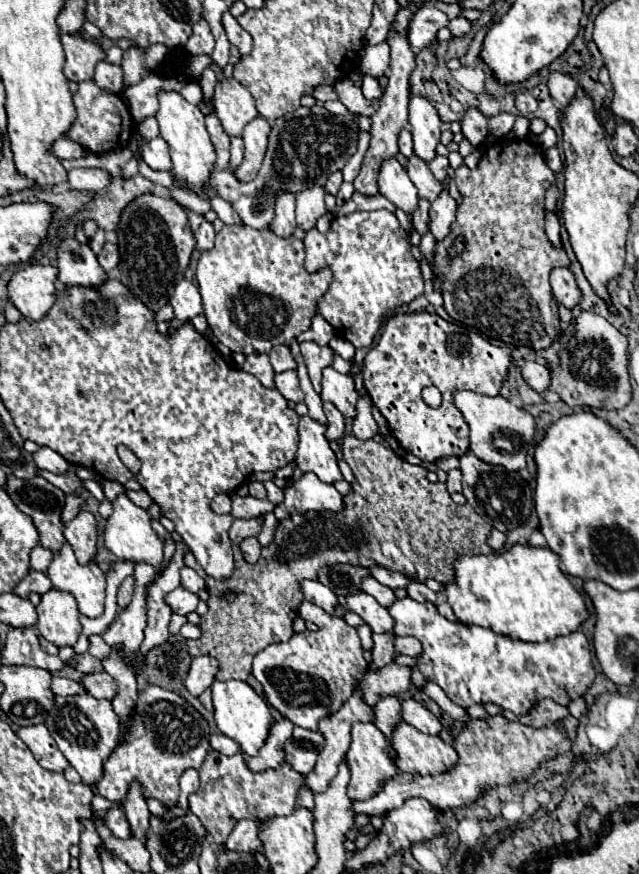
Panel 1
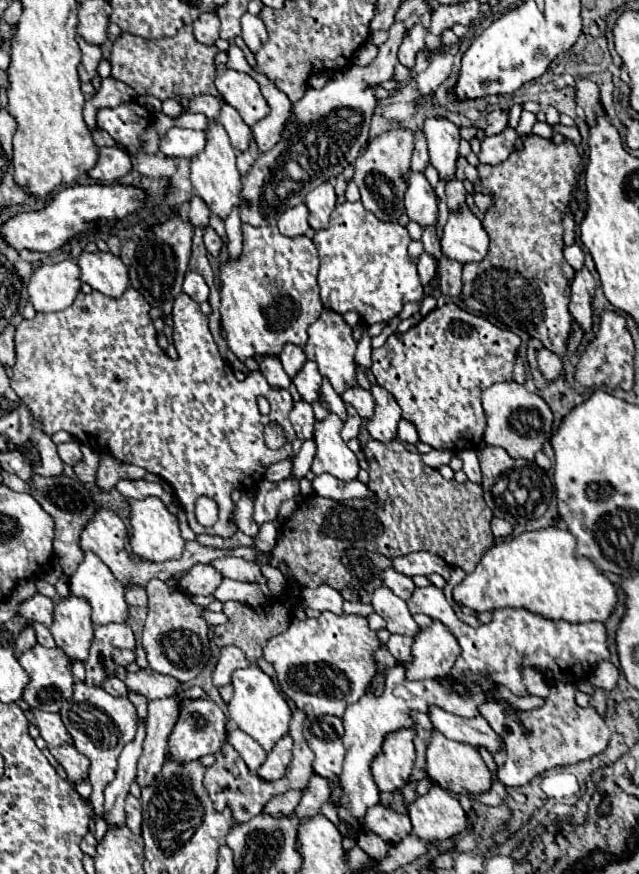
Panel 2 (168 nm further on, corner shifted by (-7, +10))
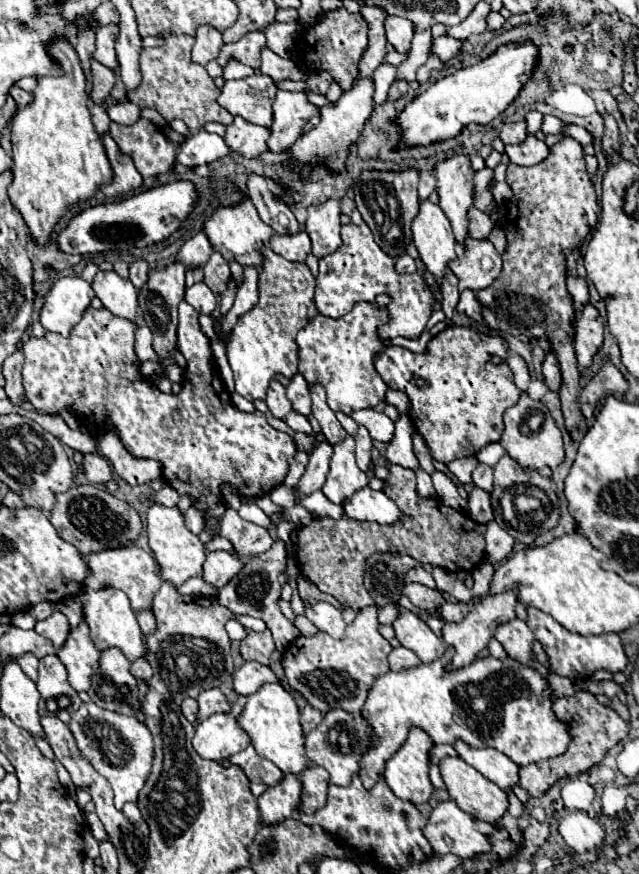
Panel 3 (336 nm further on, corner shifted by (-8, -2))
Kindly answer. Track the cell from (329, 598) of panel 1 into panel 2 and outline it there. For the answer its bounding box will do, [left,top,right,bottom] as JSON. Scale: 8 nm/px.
[301,585,343,615]

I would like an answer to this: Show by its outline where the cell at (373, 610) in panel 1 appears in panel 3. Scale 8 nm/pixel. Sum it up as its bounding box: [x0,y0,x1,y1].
[392,607,446,663]

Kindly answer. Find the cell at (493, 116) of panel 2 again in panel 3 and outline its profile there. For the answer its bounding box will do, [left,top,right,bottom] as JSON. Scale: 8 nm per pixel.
[500,121,526,145]

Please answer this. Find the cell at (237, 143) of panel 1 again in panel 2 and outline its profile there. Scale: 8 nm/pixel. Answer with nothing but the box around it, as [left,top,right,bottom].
[237,141,259,175]

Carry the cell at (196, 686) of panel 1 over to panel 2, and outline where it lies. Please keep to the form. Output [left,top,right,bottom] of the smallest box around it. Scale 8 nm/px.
[213,645,251,687]

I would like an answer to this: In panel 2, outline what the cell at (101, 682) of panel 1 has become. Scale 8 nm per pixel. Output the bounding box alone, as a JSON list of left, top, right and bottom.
[125,669,179,701]

